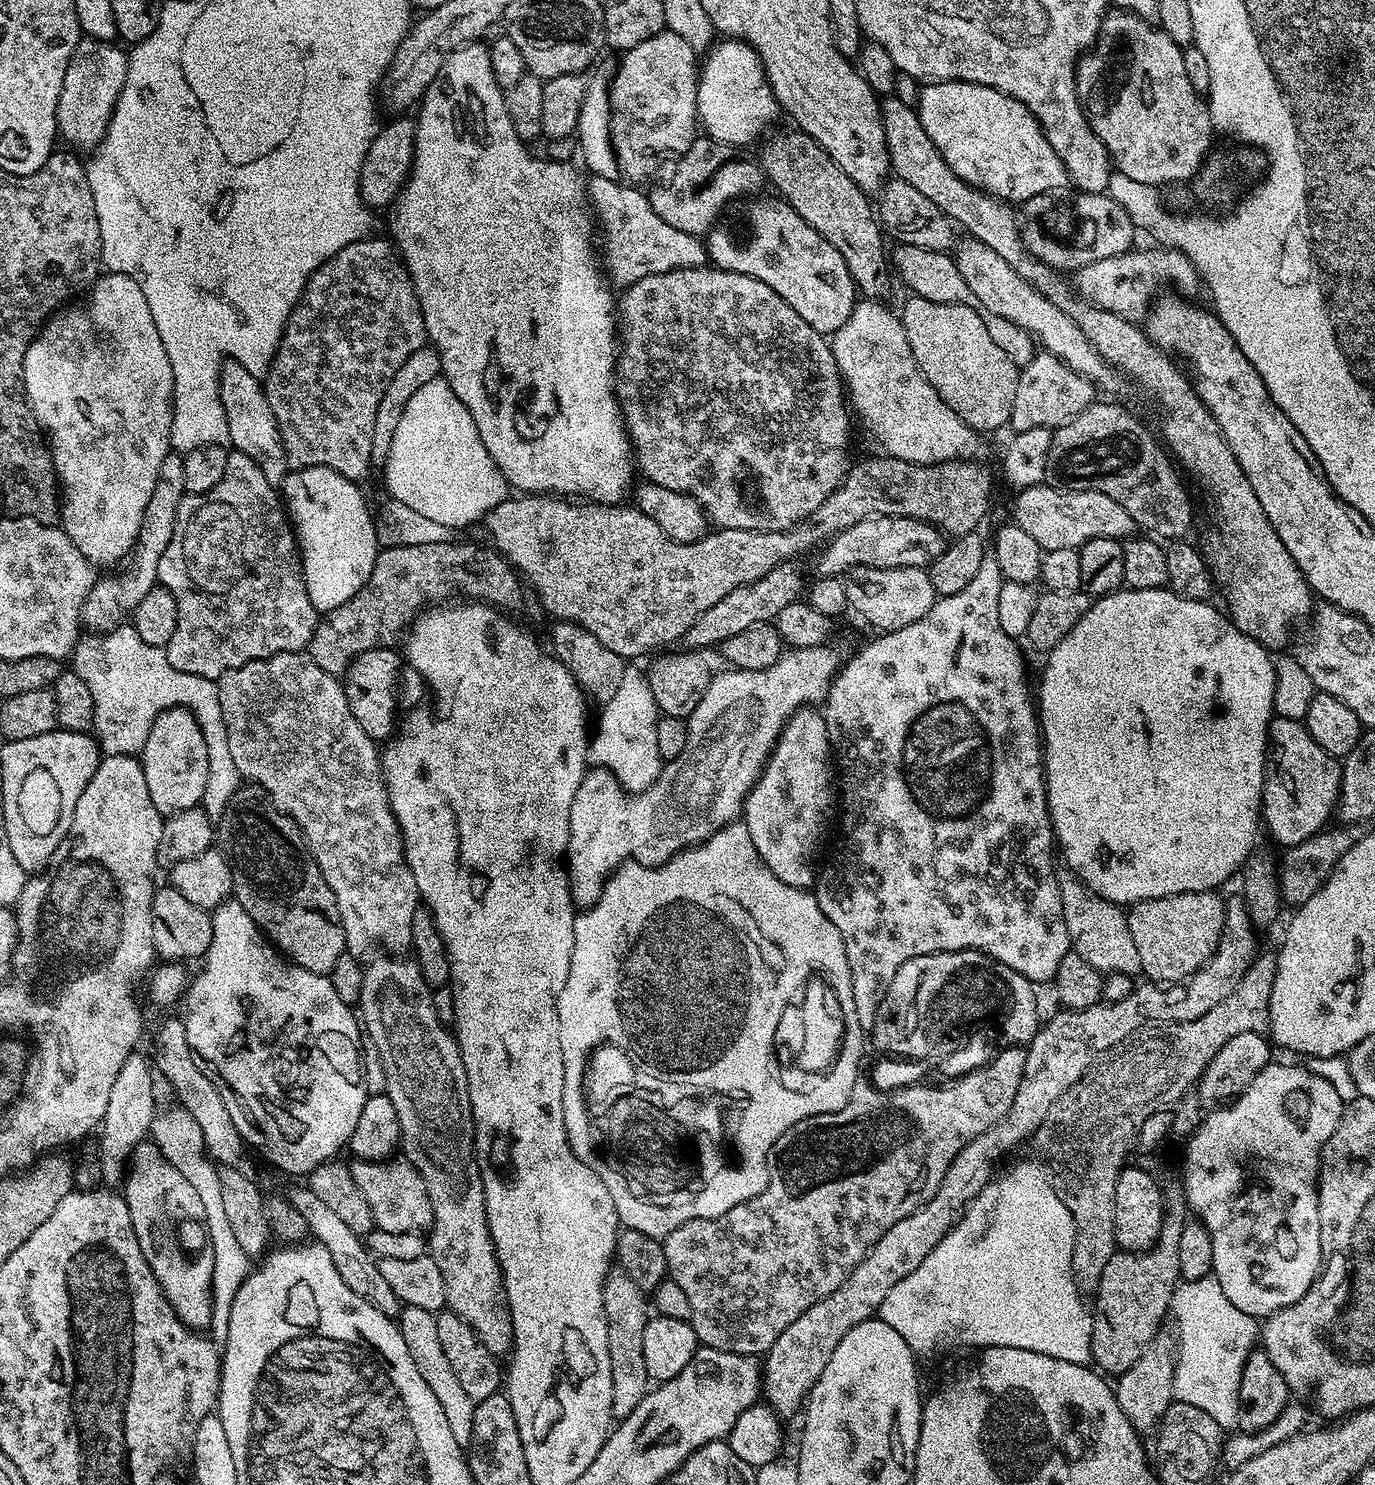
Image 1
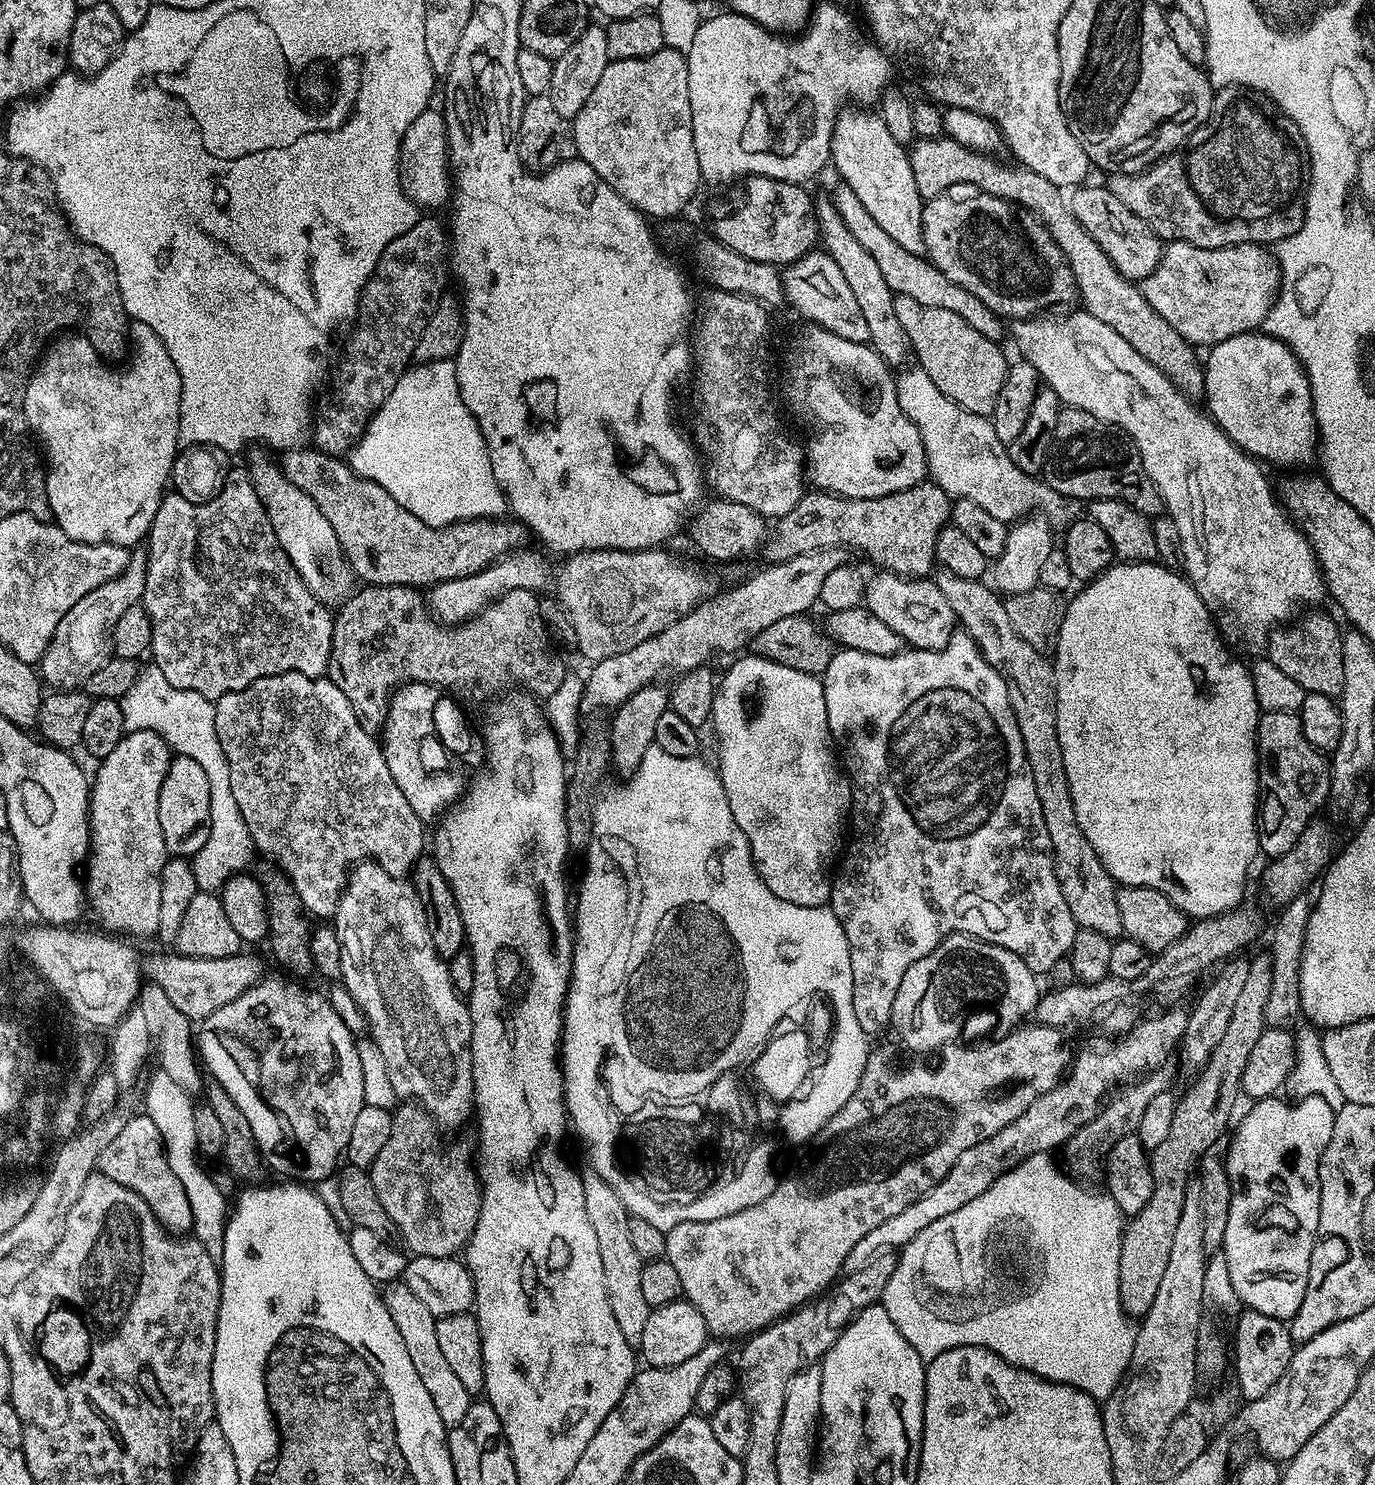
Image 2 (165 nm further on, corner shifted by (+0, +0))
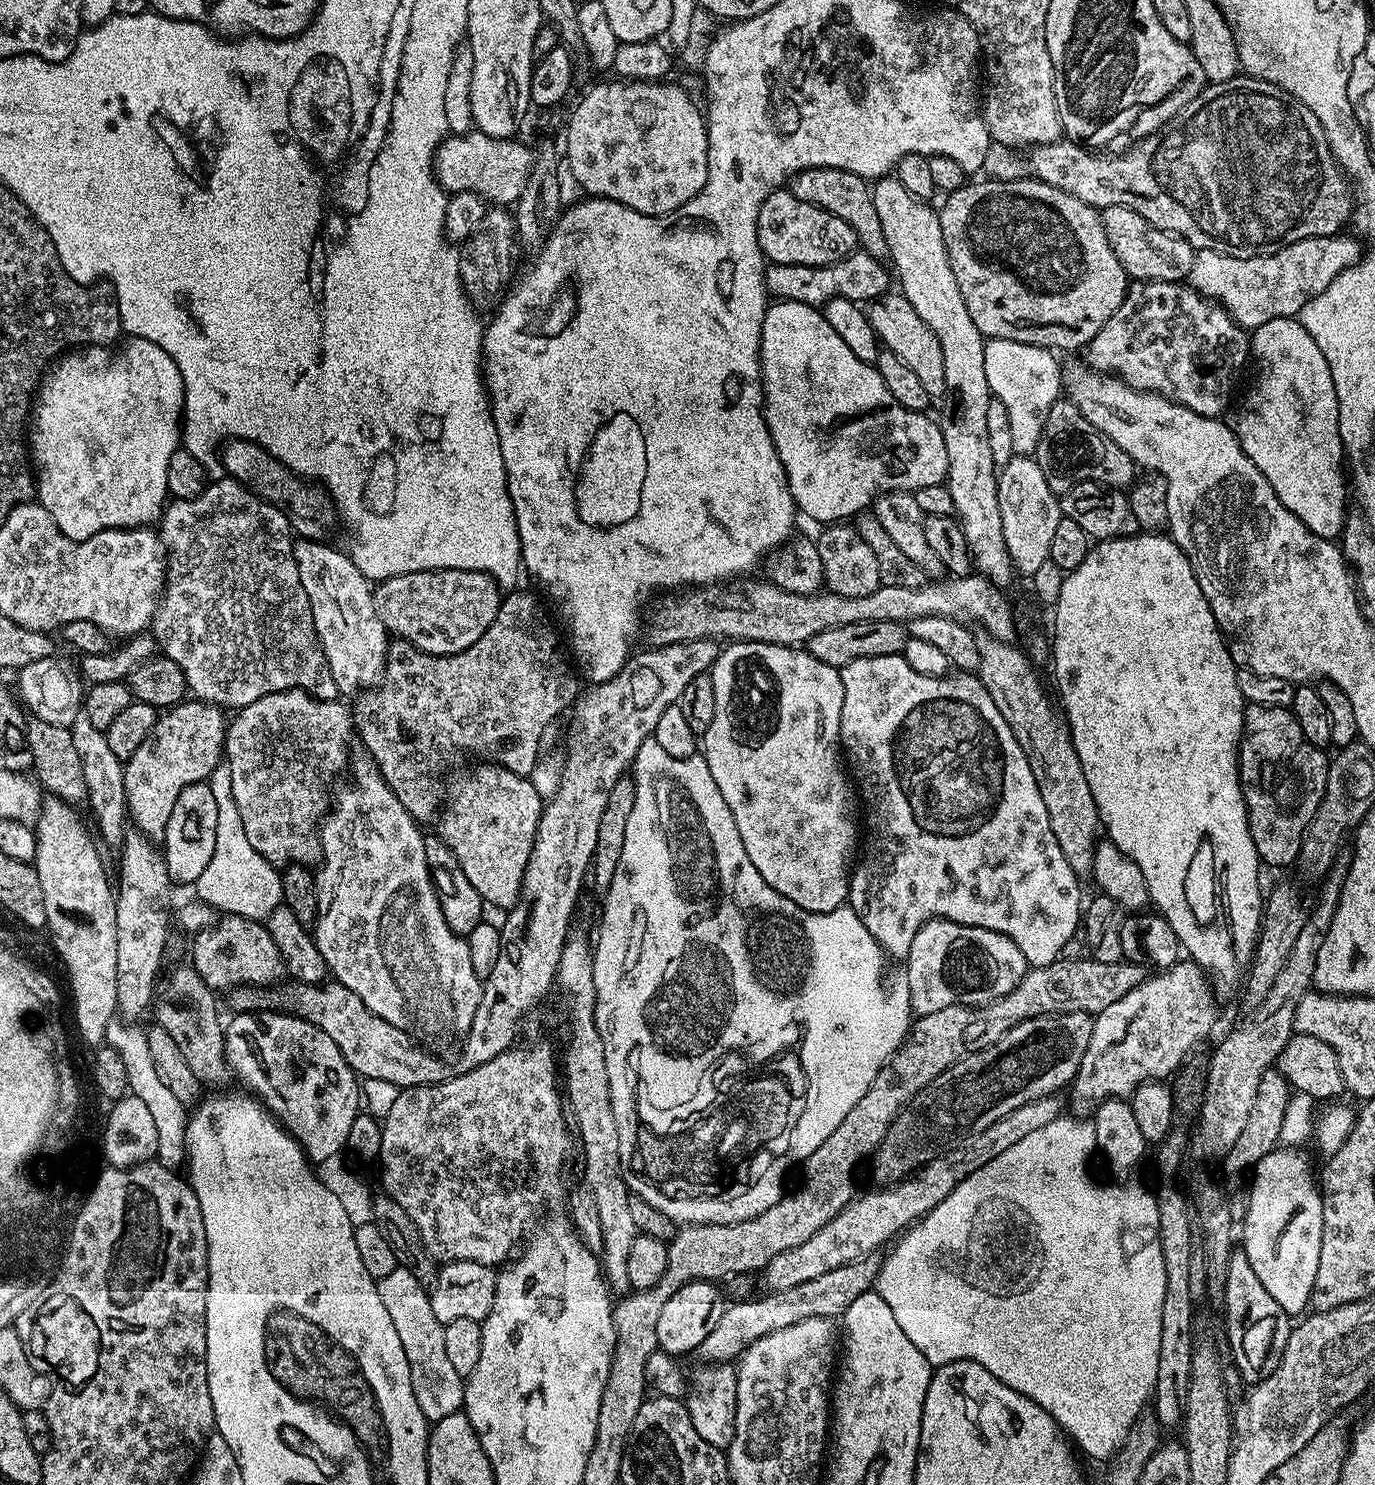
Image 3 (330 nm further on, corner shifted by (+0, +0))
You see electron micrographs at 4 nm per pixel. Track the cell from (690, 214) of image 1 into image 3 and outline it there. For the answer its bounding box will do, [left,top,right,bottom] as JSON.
[758,190,857,266]

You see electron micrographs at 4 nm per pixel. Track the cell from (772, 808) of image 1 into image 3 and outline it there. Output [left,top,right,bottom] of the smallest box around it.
[702,640,858,912]

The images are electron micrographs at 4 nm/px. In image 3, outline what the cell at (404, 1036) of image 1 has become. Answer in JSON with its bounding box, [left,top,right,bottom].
[314,754,482,1046]

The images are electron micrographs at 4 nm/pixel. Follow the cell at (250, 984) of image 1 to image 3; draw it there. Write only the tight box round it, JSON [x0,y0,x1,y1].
[224,1010,362,1165]

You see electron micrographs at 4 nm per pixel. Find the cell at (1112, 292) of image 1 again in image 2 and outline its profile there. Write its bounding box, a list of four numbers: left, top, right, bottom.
[1139,240,1280,346]

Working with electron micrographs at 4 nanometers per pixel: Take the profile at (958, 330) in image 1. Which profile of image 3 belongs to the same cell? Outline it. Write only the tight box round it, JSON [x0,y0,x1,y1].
[867,290,944,398]

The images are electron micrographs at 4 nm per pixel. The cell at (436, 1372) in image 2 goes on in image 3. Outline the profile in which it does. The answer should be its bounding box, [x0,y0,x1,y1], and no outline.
[374,1266,465,1422]

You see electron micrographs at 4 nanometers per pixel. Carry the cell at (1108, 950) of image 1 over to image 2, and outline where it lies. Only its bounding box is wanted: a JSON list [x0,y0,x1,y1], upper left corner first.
[934,568,1124,938]

